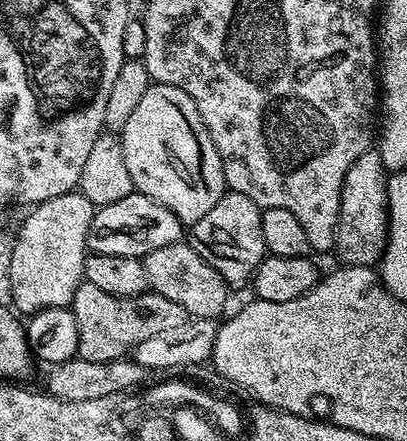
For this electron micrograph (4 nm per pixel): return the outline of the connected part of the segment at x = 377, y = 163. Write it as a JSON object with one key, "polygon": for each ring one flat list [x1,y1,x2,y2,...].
{"polygon":[[379,149,366,151,350,164,350,172,346,172,346,180,342,180,342,204,334,247,334,254,341,258,343,265,375,267,384,255,388,243,389,177]]}

